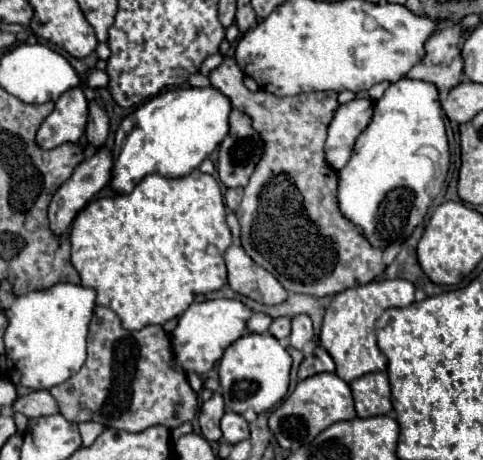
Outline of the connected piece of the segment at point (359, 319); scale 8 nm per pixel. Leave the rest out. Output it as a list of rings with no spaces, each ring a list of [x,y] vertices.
[[[382,279],[354,289],[346,289],[334,295],[330,307],[326,309],[320,345],[330,353],[336,363],[336,375],[346,383],[376,371],[386,371],[388,359],[380,353],[376,345],[376,319],[390,307],[408,307],[414,303],[414,285],[406,279]]]

